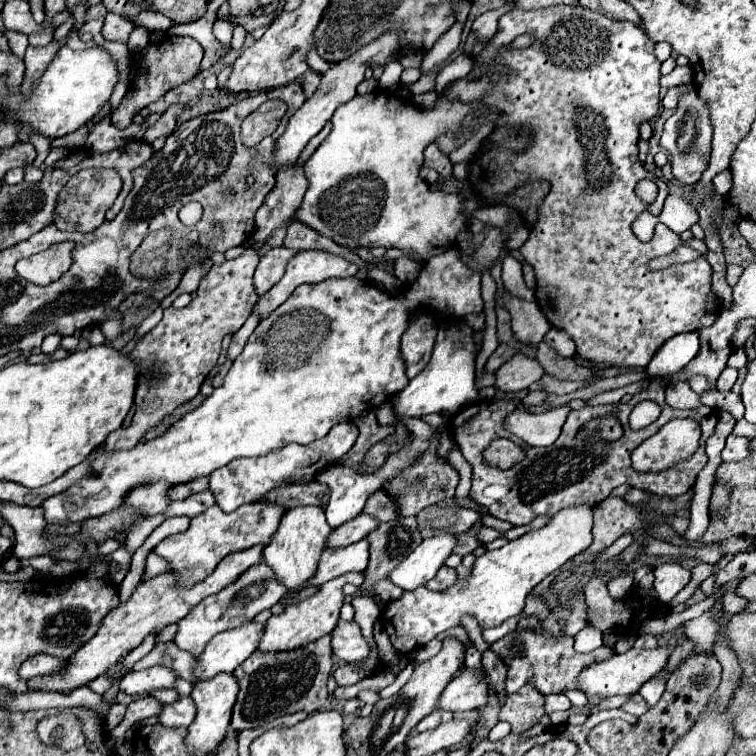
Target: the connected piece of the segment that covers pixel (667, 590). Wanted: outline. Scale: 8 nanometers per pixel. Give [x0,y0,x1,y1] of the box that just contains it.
[654,563,690,603]

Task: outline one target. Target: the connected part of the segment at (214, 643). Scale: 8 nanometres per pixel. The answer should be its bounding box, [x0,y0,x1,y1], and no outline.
[192,621,264,683]

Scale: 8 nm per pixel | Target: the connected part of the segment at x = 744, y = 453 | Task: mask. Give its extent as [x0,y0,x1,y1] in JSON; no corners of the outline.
[720,435,750,461]

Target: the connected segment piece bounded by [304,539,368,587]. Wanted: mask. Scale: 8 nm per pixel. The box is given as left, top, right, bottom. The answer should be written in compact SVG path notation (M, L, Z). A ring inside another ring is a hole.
M362 539L358 543L352 543L348 547L326 549L320 557L320 563L318 563L318 569L316 569L314 577L308 579L304 583L304 587L308 587L308 585L320 587L322 583L326 583L334 577L340 577L344 573L364 571L366 561L368 561L368 541L366 539Z

